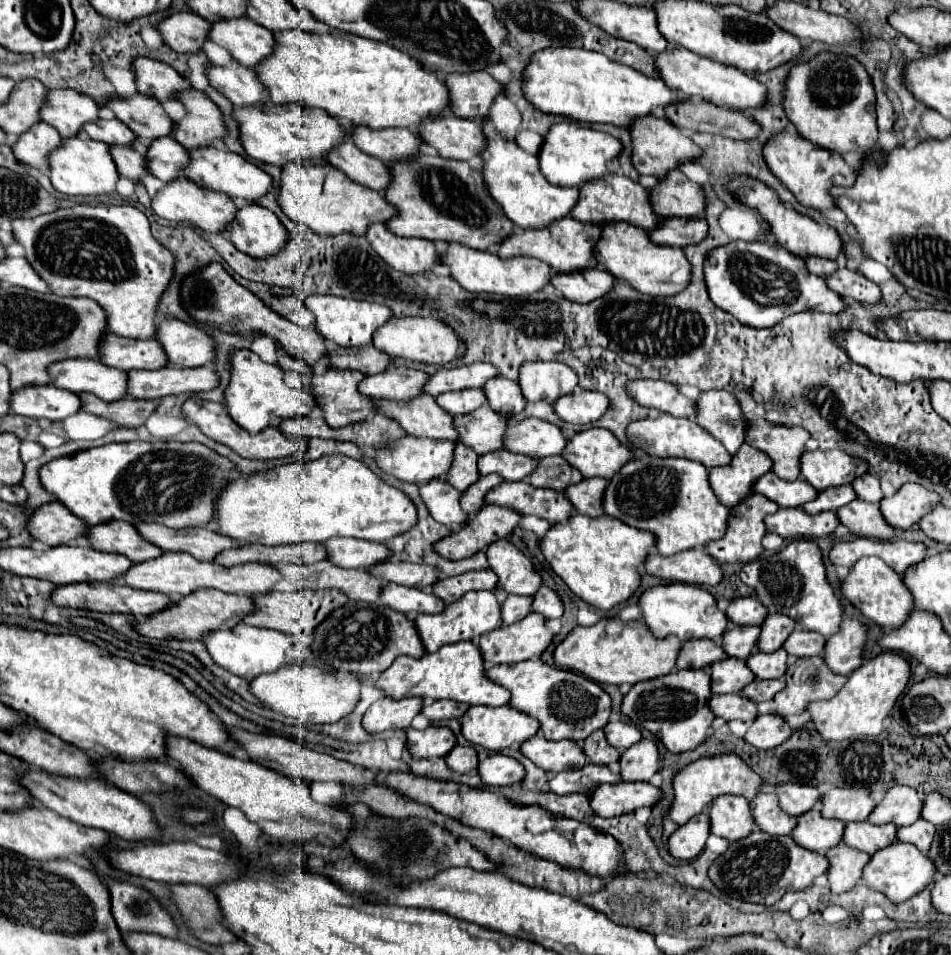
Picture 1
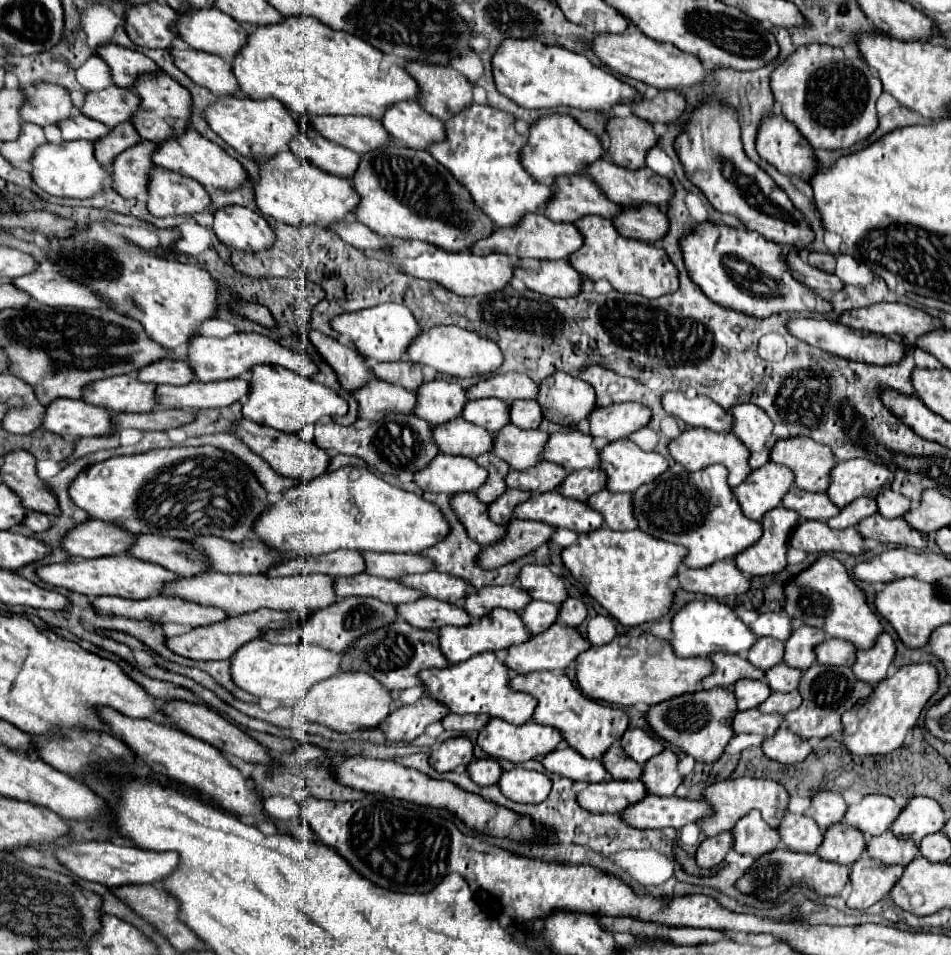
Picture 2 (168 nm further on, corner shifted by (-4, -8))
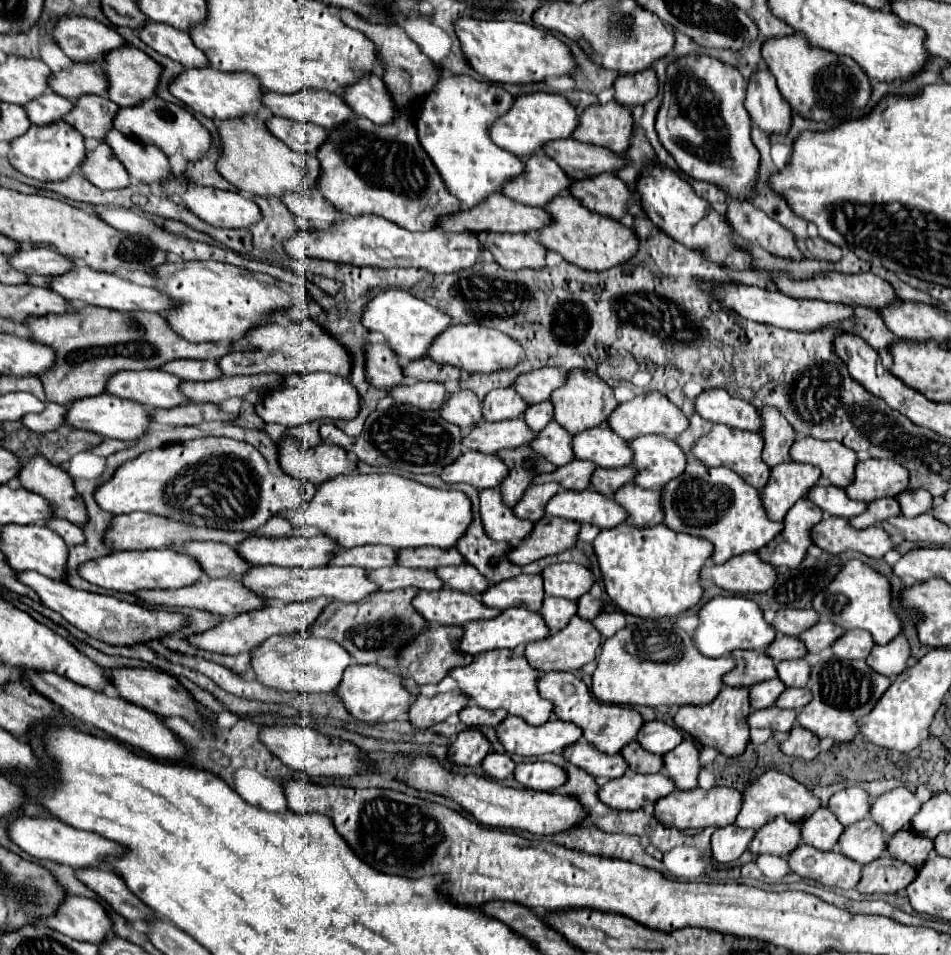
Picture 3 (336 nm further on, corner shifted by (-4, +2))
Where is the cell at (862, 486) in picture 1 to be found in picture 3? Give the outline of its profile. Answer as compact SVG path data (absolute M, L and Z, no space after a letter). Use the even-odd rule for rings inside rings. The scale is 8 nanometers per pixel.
M906 489L900 495L896 495L896 501L900 503L904 517L916 517L932 507L932 497L924 489Z

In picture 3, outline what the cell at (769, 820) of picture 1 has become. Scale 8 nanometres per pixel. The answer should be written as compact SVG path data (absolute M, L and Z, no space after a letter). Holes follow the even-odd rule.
M816 809L810 817L800 821L800 837L806 845L812 845L820 851L832 851L838 843L840 831L844 825L826 809Z

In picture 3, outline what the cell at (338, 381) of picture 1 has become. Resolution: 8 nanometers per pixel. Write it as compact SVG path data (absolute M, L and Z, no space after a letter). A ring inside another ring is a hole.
M400 383L388 391L388 395L394 399L394 403L410 403L420 409L438 409L438 405L444 401L446 389L442 383Z

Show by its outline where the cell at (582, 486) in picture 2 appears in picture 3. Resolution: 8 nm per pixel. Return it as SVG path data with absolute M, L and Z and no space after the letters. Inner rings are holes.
M628 465L628 467L616 467L616 469L594 469L592 479L590 479L590 487L606 497L612 497L614 491L622 485L626 485L628 481L632 481L632 475L636 471Z

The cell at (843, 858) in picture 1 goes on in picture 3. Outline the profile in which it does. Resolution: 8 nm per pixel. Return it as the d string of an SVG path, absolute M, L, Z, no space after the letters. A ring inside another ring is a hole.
M882 855L862 867L862 879L856 889L862 895L896 893L900 889L906 889L914 877L916 877L914 867L888 855Z

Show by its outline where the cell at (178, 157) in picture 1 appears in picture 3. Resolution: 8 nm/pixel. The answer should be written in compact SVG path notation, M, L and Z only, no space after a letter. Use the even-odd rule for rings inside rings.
M100 143L94 151L88 151L88 163L84 163L86 177L100 189L122 189L130 185L126 167L116 159L106 143Z

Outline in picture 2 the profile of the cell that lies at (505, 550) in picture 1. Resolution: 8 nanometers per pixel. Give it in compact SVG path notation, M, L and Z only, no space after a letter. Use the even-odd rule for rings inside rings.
M526 565L518 577L522 589L526 589L534 599L548 603L564 603L568 599L568 591L564 581L550 571L550 567L542 565Z

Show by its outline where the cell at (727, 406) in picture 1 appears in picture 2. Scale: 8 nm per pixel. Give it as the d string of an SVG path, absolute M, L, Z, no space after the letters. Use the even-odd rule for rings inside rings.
M742 403L732 409L734 425L732 433L750 449L750 467L758 469L770 461L772 445L778 441L774 435L774 425L766 413L752 405Z

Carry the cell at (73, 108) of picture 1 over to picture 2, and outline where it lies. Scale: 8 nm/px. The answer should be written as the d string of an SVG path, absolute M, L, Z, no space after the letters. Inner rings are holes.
M42 81L22 91L26 95L24 105L20 107L22 121L30 121L46 127L46 125L56 125L62 119L72 117L74 113L70 93L60 85Z

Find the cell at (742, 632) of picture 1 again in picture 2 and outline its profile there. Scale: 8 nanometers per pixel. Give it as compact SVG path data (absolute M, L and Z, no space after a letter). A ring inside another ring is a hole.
M760 637L756 645L746 653L746 659L764 671L782 663L782 657L784 657L784 643L772 637Z

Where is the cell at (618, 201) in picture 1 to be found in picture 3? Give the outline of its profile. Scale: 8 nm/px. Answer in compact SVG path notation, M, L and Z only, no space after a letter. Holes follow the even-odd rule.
M532 155L532 159L524 159L524 163L528 165L528 171L520 175L520 179L508 183L502 191L518 203L546 207L560 193L568 193L574 183L574 179L546 155Z

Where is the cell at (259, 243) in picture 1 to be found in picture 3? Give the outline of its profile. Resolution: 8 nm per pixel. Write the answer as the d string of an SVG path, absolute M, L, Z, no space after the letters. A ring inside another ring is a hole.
M180 175L180 183L162 183L160 187L166 193L176 191L182 197L182 203L192 213L196 213L202 221L206 221L206 223L210 223L214 227L220 227L220 229L248 229L248 227L256 225L262 219L262 213L260 213L260 209L258 209L258 205L254 201L248 201L242 195L232 193L232 191L220 191L220 189L212 189L212 187L190 185L182 175Z

